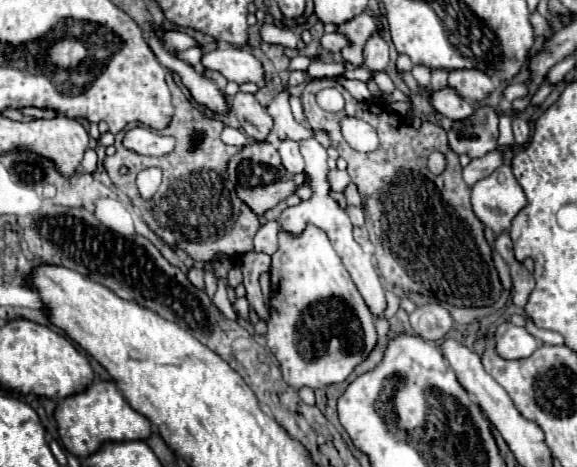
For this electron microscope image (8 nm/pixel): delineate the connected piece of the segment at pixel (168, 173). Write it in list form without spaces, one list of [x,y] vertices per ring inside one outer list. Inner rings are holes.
[[[171,72],[167,74],[167,84],[173,94],[175,116],[173,116],[169,128],[165,128],[161,134],[175,136],[175,140],[177,140],[175,150],[161,158],[139,156],[137,152],[129,152],[123,146],[123,136],[127,130],[121,130],[115,136],[117,152],[113,156],[105,158],[105,168],[107,168],[113,184],[129,196],[133,206],[137,206],[141,210],[143,220],[165,244],[169,244],[171,248],[177,246],[177,248],[185,250],[187,256],[191,256],[197,262],[215,260],[219,254],[227,256],[229,260],[239,262],[243,254],[253,250],[253,236],[259,230],[257,214],[253,214],[253,210],[249,210],[249,206],[245,206],[245,202],[241,202],[241,198],[237,198],[237,194],[233,192],[233,184],[229,182],[229,174],[227,174],[229,158],[233,158],[233,154],[237,154],[241,148],[227,146],[221,142],[221,130],[225,128],[225,124],[217,118],[203,114],[195,106],[195,102],[181,92],[181,88],[175,84]],[[195,130],[203,130],[205,136],[203,136],[201,148],[191,152],[189,136]],[[121,166],[129,168],[127,176],[119,174]],[[149,166],[157,166],[163,170],[163,182],[161,182],[159,190],[155,192],[153,200],[145,202],[139,196],[135,178],[141,170],[145,170]]]

